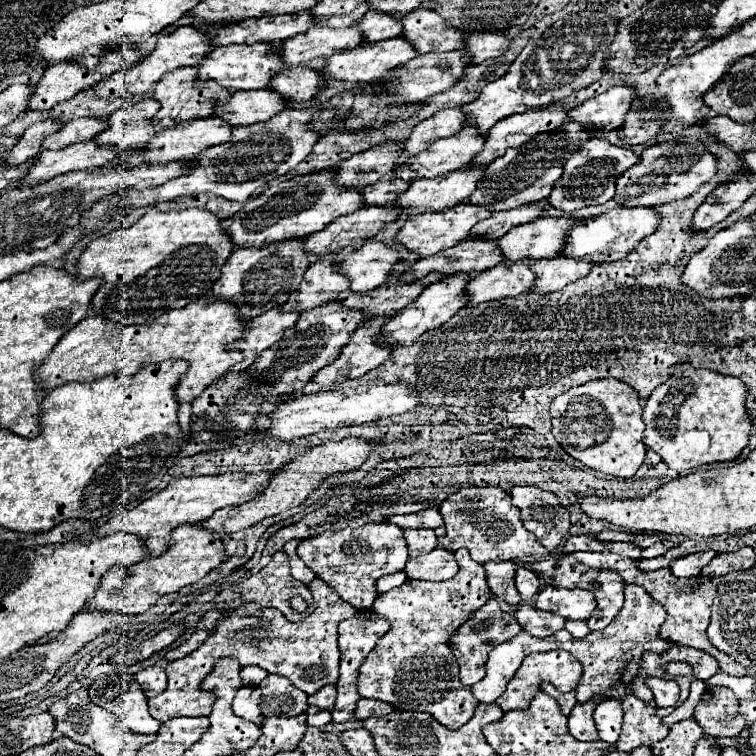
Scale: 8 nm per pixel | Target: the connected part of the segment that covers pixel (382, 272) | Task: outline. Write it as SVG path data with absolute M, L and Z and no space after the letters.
M367 239L361 249L347 247L335 255L335 273L345 275L351 283L349 289L363 295L381 287L397 261L397 251L375 239Z

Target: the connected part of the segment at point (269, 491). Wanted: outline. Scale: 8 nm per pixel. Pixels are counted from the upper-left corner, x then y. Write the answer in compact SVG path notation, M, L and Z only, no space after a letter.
M347 437L343 441L327 441L323 445L313 447L311 451L307 451L305 455L301 455L299 459L285 463L283 469L279 473L275 473L275 477L271 479L269 487L253 501L247 501L245 505L237 505L237 507L223 507L217 513L211 515L211 519L207 519L205 523L201 523L205 529L211 529L215 533L227 535L233 531L241 531L245 527L251 527L259 521L263 521L265 517L273 517L279 515L287 509L293 509L297 505L303 505L305 499L319 489L319 485L333 473L349 473L359 469L369 455L375 451L375 443L379 441L367 441L367 439L359 439L359 437Z

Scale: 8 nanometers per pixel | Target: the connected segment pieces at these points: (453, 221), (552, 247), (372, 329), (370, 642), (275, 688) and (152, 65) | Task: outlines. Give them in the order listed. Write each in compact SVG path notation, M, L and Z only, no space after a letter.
M459 203L447 211L441 213L423 213L423 215L413 215L405 221L403 229L395 235L395 243L407 247L409 251L417 253L419 257L427 257L433 253L439 253L443 249L449 249L453 245L457 245L459 241L469 237L471 227L481 221L487 219L491 215L491 211L483 209L481 205L469 205L469 203Z
M539 217L527 225L517 225L501 239L499 251L507 261L519 259L553 259L561 253L565 237L577 221Z
M375 317L355 329L351 341L343 347L343 353L313 377L321 391L327 391L335 383L363 377L367 371L389 359L391 347L377 343L383 323L387 323L387 317Z
M363 609L357 611L353 617L345 619L339 623L339 651L341 651L341 689L337 689L337 703L333 711L333 723L345 723L353 717L355 705L359 701L359 691L357 691L357 675L359 675L359 665L365 661L365 657L371 653L371 649L377 645L379 637L383 637L389 629L389 621L375 613L373 609Z
M267 675L261 681L261 711L265 717L297 717L307 711L307 695L299 691L289 679L279 675Z
M187 25L187 27L179 27L177 31L173 31L171 35L163 35L155 47L155 51L143 59L141 63L133 65L131 69L127 71L119 71L119 73L113 73L111 77L103 79L101 83L97 83L93 89L99 97L105 97L105 99L117 99L119 95L135 95L135 93L149 93L153 91L153 85L155 81L159 81L159 77L163 77L165 73L169 71L175 71L179 67L187 67L187 65L197 65L207 53L211 53L213 49L213 43L211 43L211 37L201 33L199 29Z

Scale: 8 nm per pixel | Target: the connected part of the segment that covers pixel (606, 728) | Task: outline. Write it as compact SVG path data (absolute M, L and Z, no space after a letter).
M607 699L595 709L595 723L599 731L599 739L607 743L615 743L619 739L619 729L623 723L623 709L621 703L615 699Z

